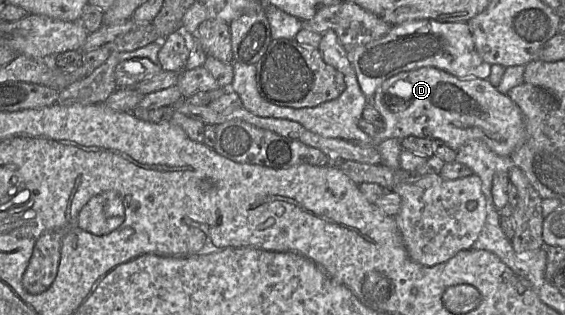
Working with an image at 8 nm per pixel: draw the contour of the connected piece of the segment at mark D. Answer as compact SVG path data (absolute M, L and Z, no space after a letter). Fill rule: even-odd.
M434 67L401 72L387 79L377 88L371 103L385 123L384 128L372 139L374 146L386 139L402 140L414 136L442 140L450 148L458 151L470 140L481 140L497 155L510 156L526 138L521 111L507 94L500 93L487 79L458 78Z

